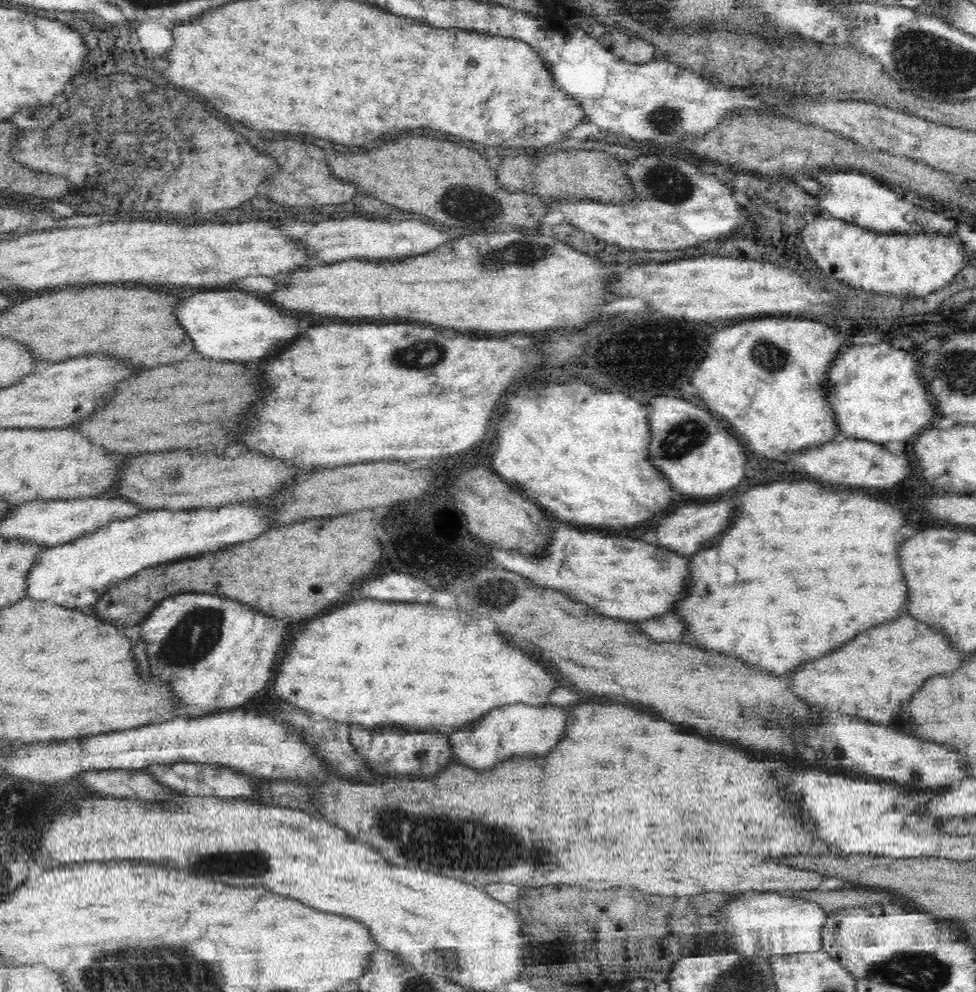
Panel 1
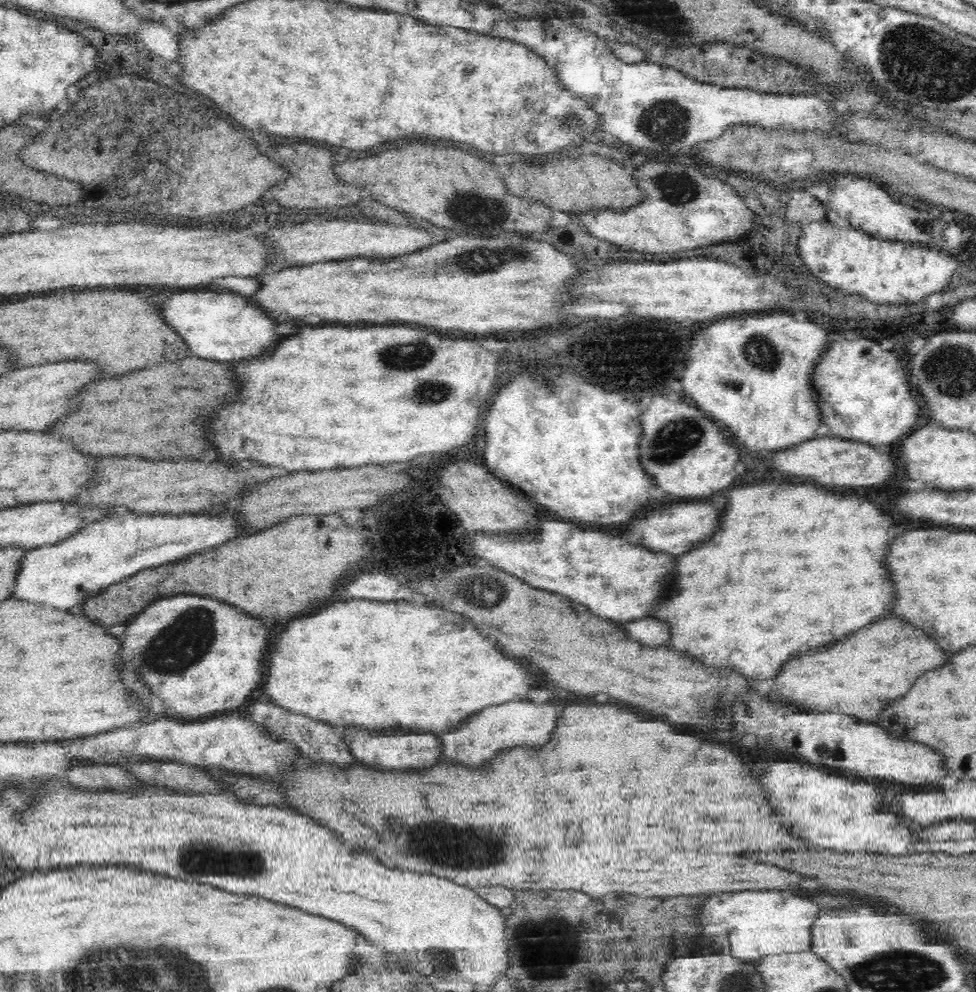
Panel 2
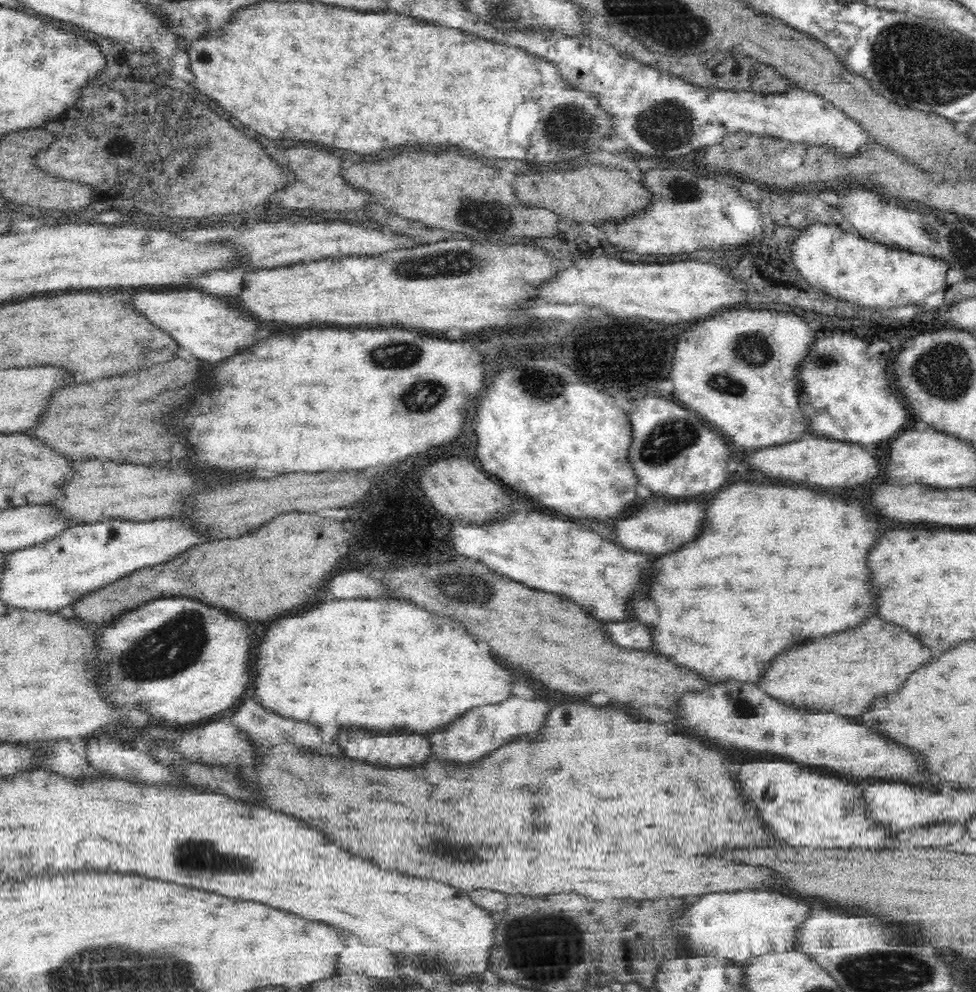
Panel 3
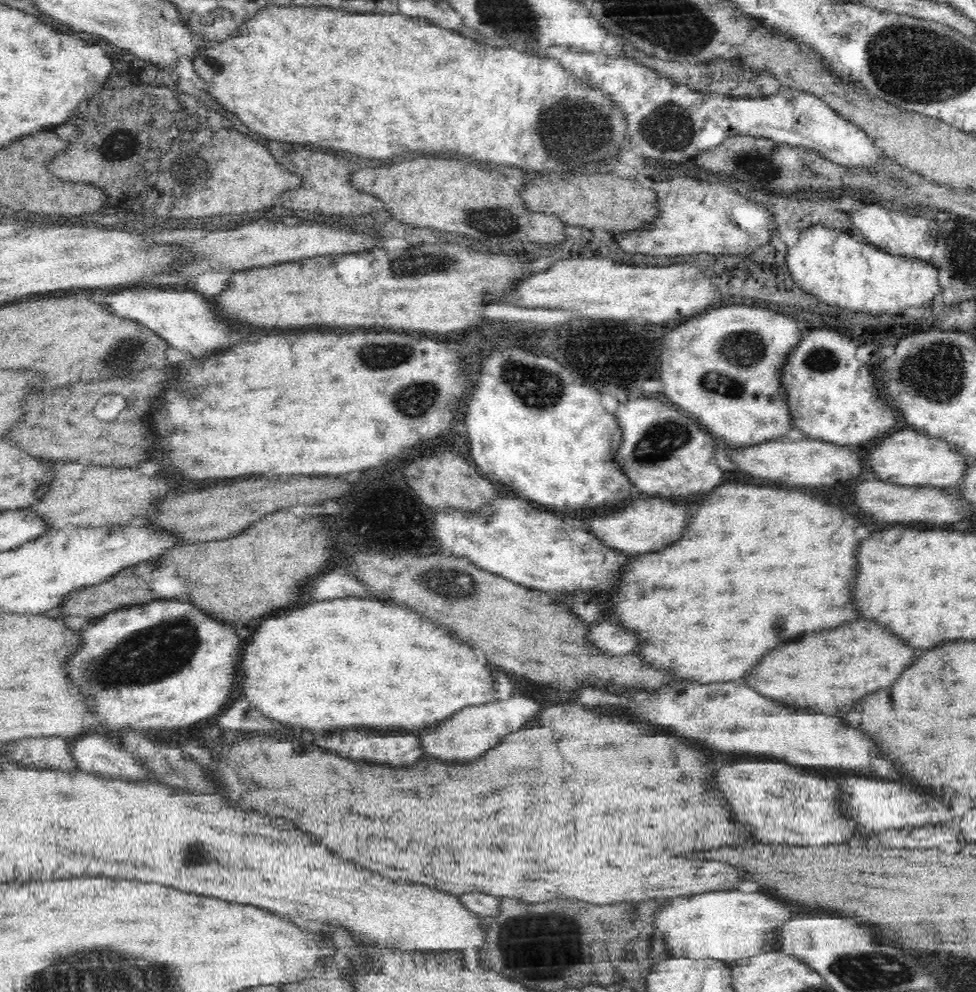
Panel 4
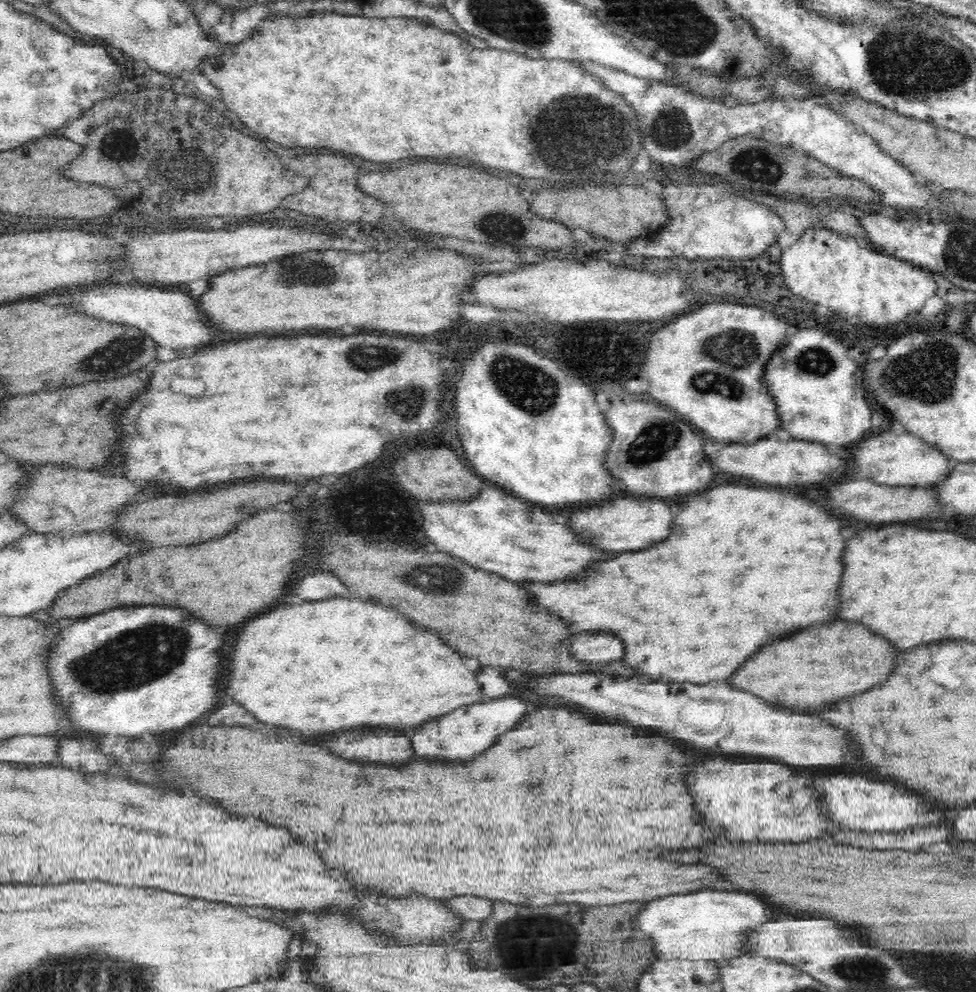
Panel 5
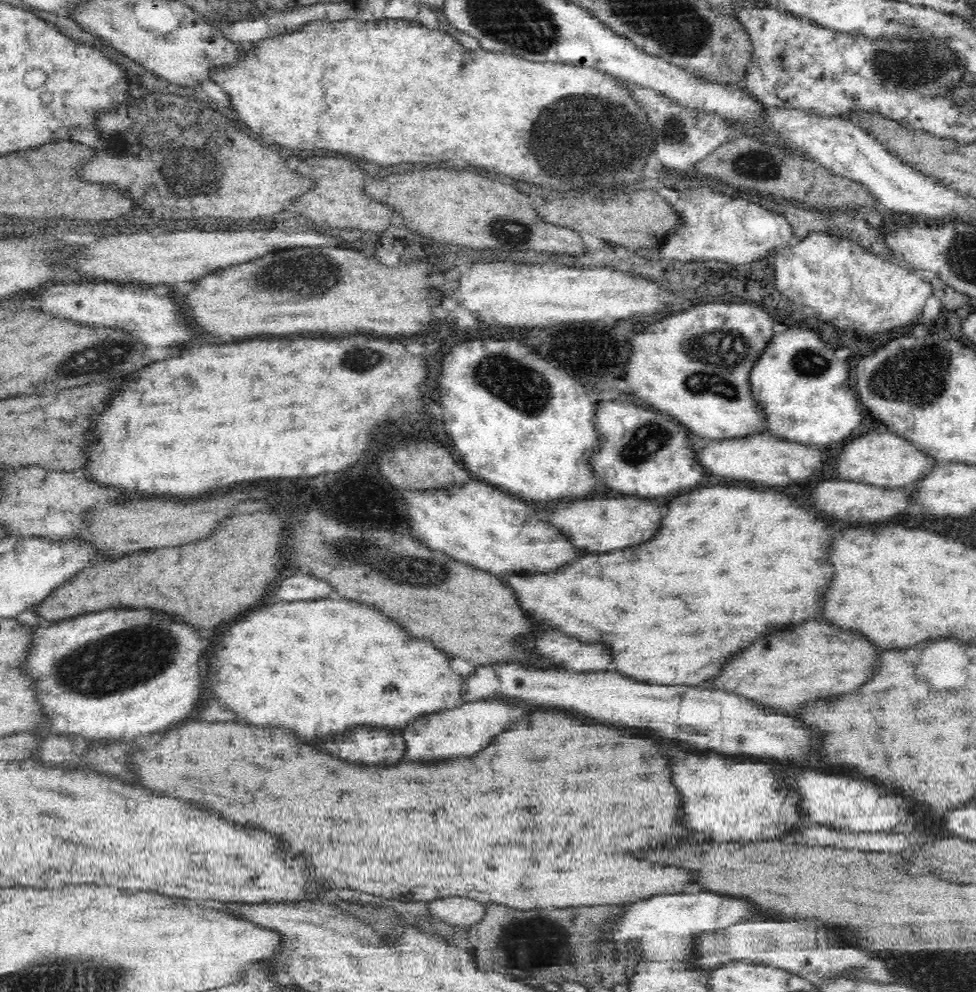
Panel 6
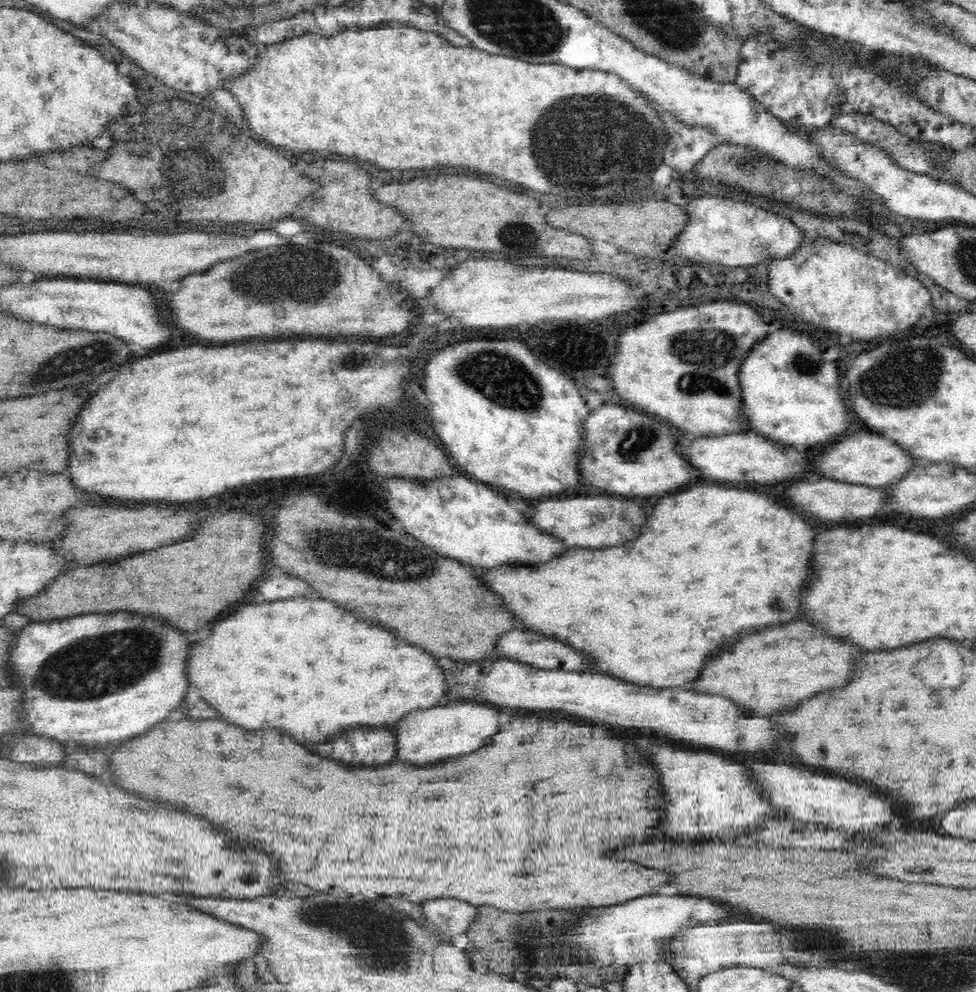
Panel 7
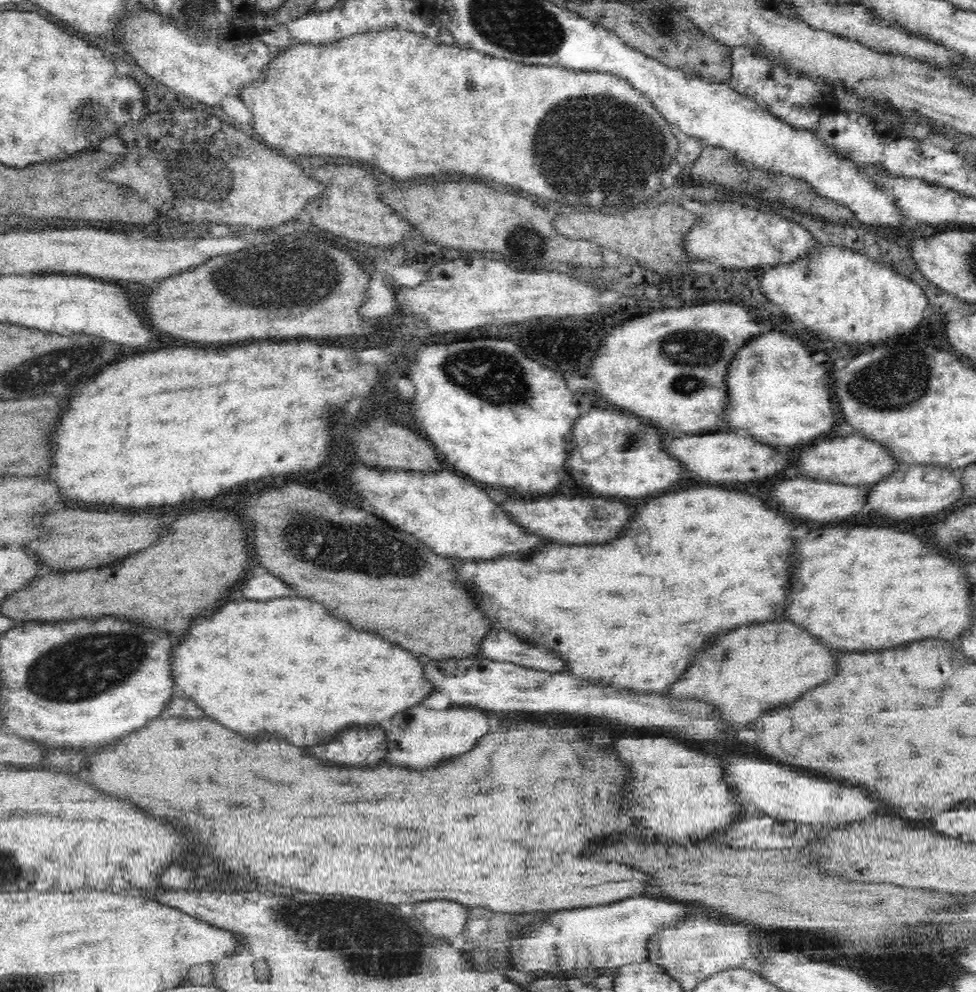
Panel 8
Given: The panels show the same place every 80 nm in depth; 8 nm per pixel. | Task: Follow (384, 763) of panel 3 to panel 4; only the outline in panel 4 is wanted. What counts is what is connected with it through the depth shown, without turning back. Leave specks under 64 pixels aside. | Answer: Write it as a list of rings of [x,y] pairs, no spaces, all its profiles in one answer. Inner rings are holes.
[[[338,730],[332,736],[318,736],[314,734],[314,742],[322,748],[330,748],[332,752],[340,752],[340,756],[352,758],[352,760],[370,760],[376,764],[390,764],[390,766],[410,766],[414,762],[418,762],[424,756],[424,746],[420,742],[418,736],[370,736],[364,732],[356,732],[356,730]]]

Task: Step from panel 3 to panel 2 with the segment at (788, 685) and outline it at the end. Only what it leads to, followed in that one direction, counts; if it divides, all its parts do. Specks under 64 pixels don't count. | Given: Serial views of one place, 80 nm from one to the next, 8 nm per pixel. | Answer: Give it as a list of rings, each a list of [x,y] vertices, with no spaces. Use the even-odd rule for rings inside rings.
[[[888,618],[862,628],[856,632],[856,636],[850,636],[832,648],[824,648],[824,652],[816,652],[816,656],[802,656],[800,660],[792,660],[792,664],[780,672],[776,684],[780,684],[780,692],[784,692],[784,696],[790,694],[788,698],[796,700],[796,704],[808,712],[838,712],[860,716],[864,722],[878,722],[882,718],[882,712],[894,700],[906,696],[924,672],[940,670],[948,664],[948,660],[950,656],[942,650],[936,638],[904,618]]]

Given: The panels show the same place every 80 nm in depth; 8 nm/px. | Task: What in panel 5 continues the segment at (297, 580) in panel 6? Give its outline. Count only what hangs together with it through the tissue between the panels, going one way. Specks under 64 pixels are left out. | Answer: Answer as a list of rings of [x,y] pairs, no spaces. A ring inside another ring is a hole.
[[[320,572],[310,574],[302,582],[298,582],[294,588],[294,594],[304,600],[328,600],[328,598],[354,598],[350,588],[342,580],[338,580],[336,574]]]

